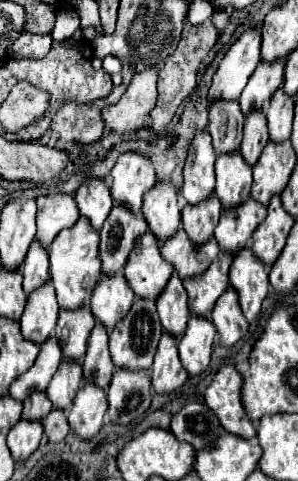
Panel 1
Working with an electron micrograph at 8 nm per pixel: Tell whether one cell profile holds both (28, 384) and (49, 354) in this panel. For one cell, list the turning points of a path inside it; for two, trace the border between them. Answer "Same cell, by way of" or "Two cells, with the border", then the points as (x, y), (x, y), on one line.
Same cell, by way of (43, 374)

